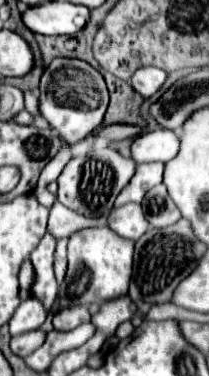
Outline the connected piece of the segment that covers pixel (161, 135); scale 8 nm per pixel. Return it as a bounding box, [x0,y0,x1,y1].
[132,130,180,164]

